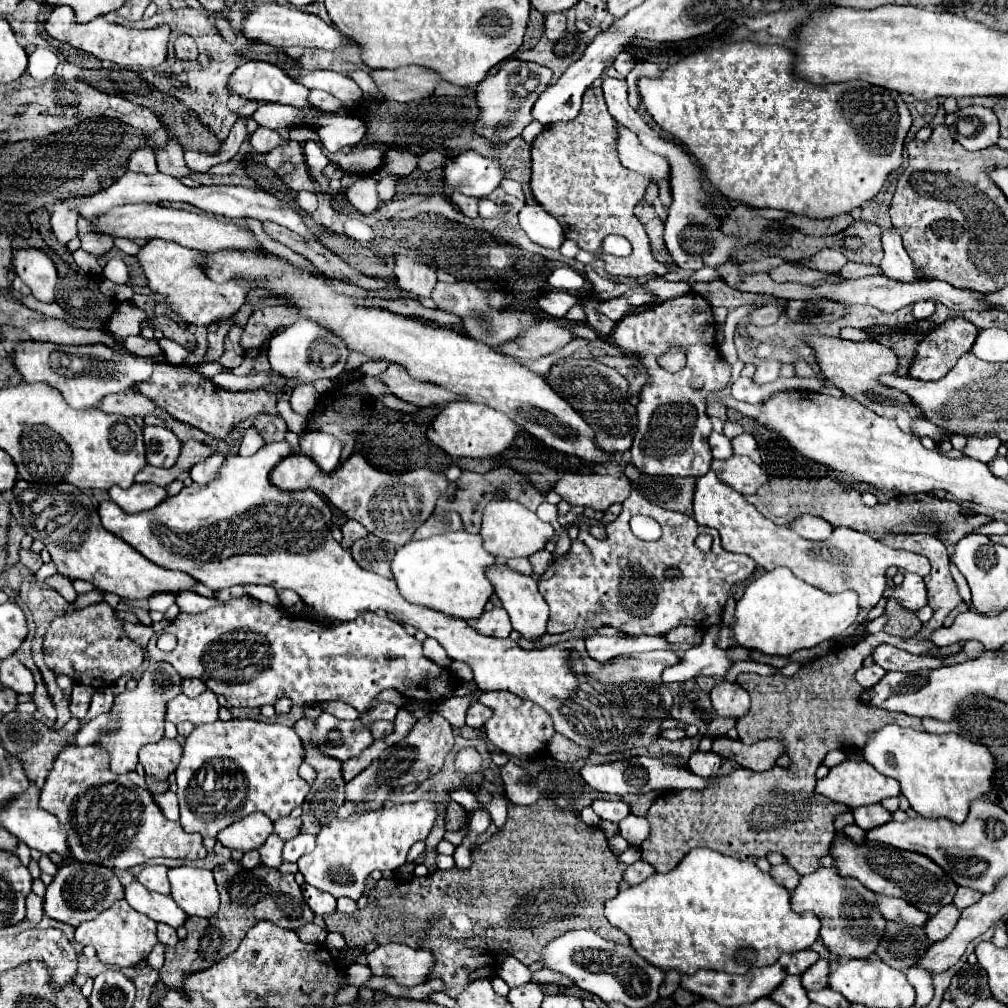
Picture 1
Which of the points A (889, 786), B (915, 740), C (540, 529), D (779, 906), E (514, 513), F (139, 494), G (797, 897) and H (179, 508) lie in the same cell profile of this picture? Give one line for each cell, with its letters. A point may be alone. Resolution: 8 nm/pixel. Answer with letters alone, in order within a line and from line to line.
A
B
C E
D
F
G
H

